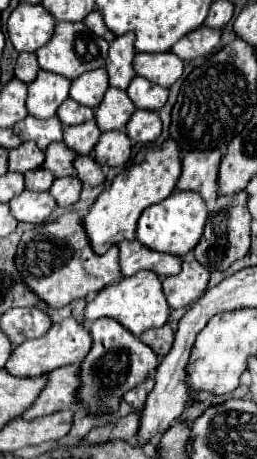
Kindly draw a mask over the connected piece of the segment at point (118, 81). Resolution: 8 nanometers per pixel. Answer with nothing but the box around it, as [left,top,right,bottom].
[107,33,135,89]

